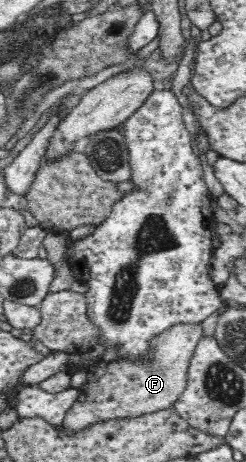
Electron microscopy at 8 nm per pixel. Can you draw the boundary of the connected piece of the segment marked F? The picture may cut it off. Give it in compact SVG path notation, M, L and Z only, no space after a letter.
M200 323L179 324L152 340L150 347L154 352L149 354L151 359L147 363L120 358L108 362L102 375L80 387L77 402L64 418L64 430L72 436L74 432L84 430L94 422L138 417L172 408L186 388L190 359L201 338Z

